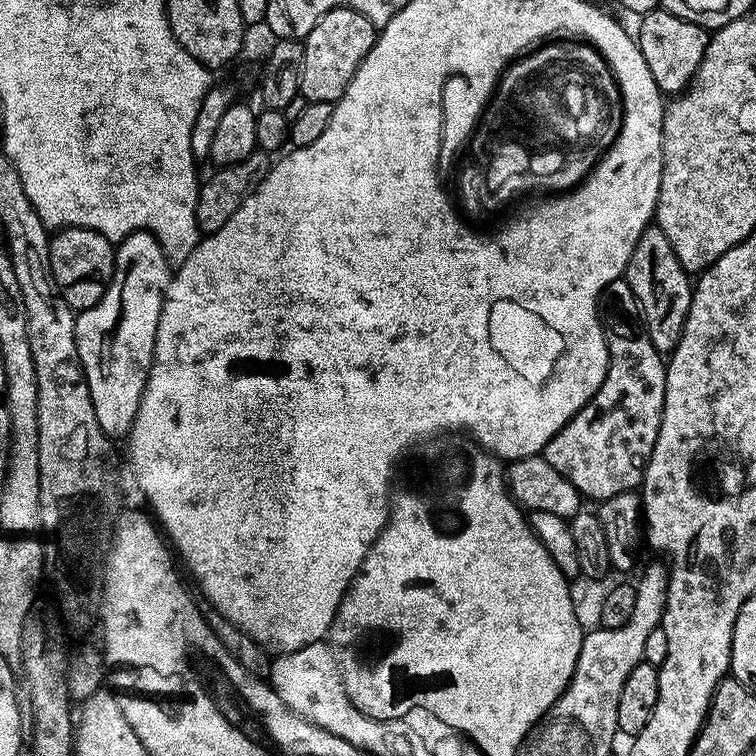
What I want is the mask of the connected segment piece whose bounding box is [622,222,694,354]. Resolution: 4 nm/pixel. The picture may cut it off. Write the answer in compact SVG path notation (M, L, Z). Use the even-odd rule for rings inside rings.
M655 222L642 230L628 265L624 267L622 279L634 294L638 316L644 319L643 331L648 340L662 354L671 354L678 346L678 338L682 338L682 326L690 310L694 284L690 274L678 262L674 246L670 246L670 238L666 238Z

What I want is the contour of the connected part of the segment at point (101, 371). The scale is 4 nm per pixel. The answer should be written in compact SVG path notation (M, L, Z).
M131 232L125 240L119 241L116 248L116 269L108 283L106 294L93 308L85 308L77 315L78 358L90 386L90 398L94 402L94 414L98 414L98 426L102 426L109 438L127 437L136 425L140 399L144 397L144 387L152 373L152 359L156 357L158 322L169 287L170 265L164 258L160 241L148 232Z

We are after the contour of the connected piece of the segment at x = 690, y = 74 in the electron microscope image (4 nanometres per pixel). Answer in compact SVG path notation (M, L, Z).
M659 6L653 12L639 17L638 24L638 43L642 50L642 58L646 58L646 66L650 66L654 82L658 82L661 92L665 94L683 92L694 78L706 54L709 33L702 26L686 22L686 18L678 18L678 14L670 14Z

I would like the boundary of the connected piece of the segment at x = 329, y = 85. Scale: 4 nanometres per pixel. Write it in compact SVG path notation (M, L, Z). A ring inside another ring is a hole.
M341 6L322 14L322 18L314 22L314 30L302 37L304 53L300 95L304 96L309 104L335 104L342 98L346 86L350 86L350 78L354 78L366 54L370 54L377 35L377 25L372 24L370 18L362 18L362 14L358 14L358 10L350 6Z

